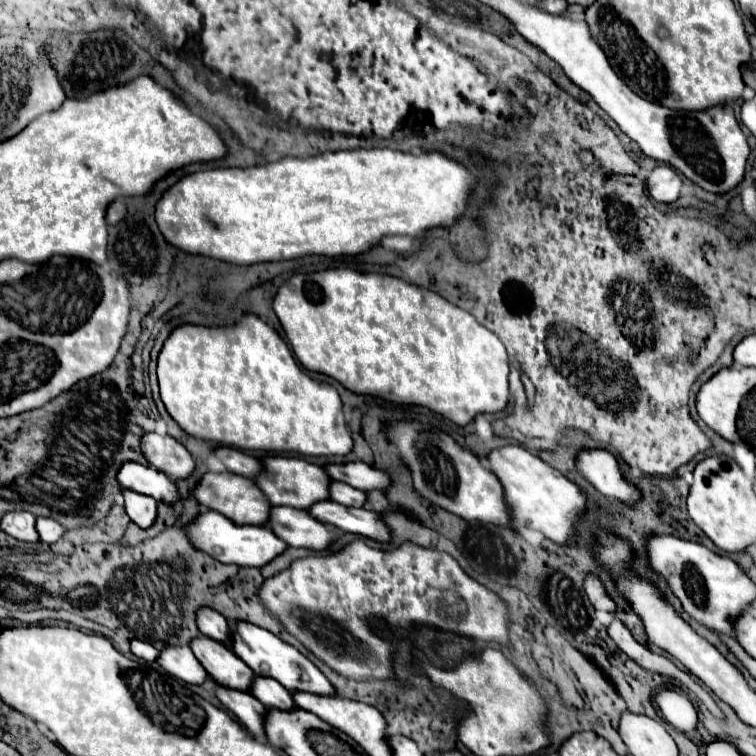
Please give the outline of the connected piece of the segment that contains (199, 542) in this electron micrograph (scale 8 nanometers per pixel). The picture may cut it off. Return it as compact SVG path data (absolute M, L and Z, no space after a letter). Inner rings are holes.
M214 510L200 512L190 524L186 524L184 530L186 530L192 546L196 546L196 550L204 550L206 554L210 554L212 558L216 558L224 564L260 568L266 562L270 562L272 558L276 558L278 554L282 554L286 548L286 544L280 538L276 538L276 534L272 534L272 530L268 530L268 526L252 526L252 524L238 526Z

